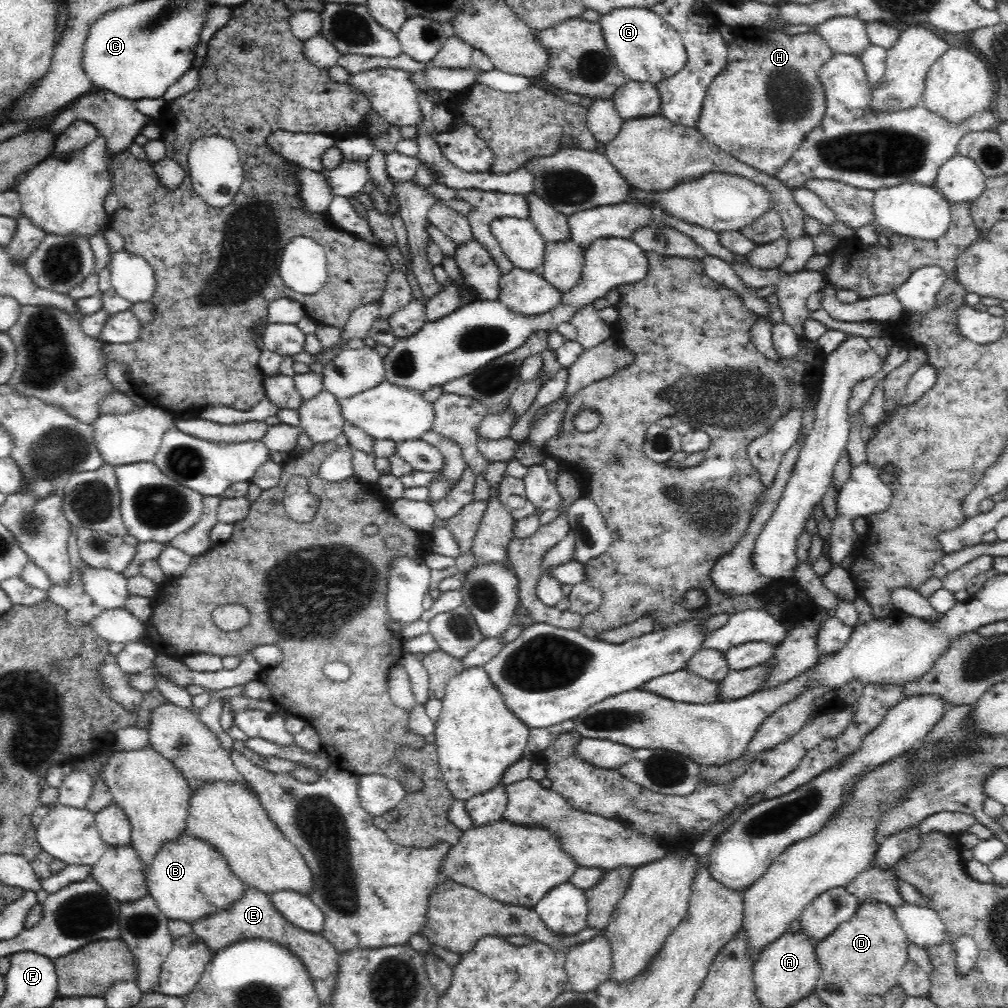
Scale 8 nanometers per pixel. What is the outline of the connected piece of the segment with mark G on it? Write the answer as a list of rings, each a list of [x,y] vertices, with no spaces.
[[[619,8],[611,10],[600,17],[603,37],[607,47],[612,51],[620,70],[630,81],[661,83],[680,72],[687,63],[687,50],[678,31],[663,18],[647,8]]]

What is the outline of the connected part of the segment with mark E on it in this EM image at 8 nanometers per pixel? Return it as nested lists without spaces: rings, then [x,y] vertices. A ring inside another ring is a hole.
[[[244,884],[244,892],[234,902],[226,904],[209,916],[200,918],[192,923],[193,931],[198,935],[208,948],[214,953],[221,948],[240,940],[248,938],[265,938],[281,944],[293,952],[305,965],[312,977],[317,995],[321,1004],[329,1004],[332,990],[334,990],[334,978],[338,974],[338,951],[335,946],[326,940],[321,934],[314,934],[302,928],[288,923],[278,913],[278,909],[270,900],[270,894],[262,892],[249,884]]]

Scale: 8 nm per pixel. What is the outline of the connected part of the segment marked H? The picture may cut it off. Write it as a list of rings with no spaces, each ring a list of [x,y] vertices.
[[[765,27],[749,28],[747,36],[740,37],[734,43],[728,46],[727,65],[718,73],[718,76],[710,83],[705,99],[703,100],[700,118],[698,119],[697,129],[710,141],[719,146],[724,152],[737,158],[752,168],[756,168],[775,176],[779,168],[786,164],[790,157],[800,148],[805,136],[816,128],[824,118],[827,107],[826,91],[824,91],[823,82],[820,80],[819,72],[821,68],[832,58],[834,52],[826,44],[826,41],[817,31],[808,31],[796,35],[784,35],[782,31],[766,30]]]

